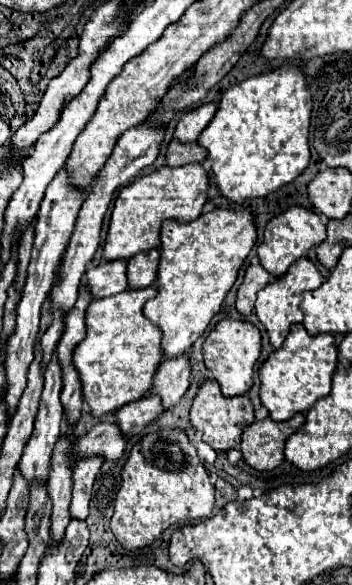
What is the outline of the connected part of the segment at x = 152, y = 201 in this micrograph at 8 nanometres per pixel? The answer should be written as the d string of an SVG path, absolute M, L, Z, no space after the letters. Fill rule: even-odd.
M188 163L182 167L160 167L120 189L114 201L110 231L104 245L104 257L108 261L128 259L130 289L150 287L156 281L160 253L154 247L160 247L162 221L176 219L184 223L190 219L198 219L208 199L208 187L210 187L210 177L208 171L202 167L202 163Z

